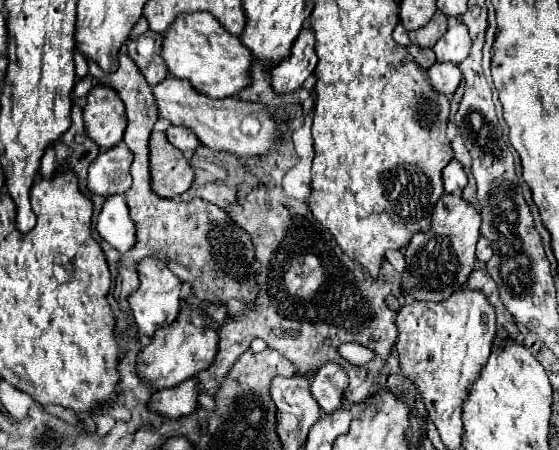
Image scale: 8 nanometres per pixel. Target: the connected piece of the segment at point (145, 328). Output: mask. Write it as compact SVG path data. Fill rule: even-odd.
M155 259L141 261L137 265L137 269L139 269L141 285L139 285L137 293L133 293L129 297L129 305L131 305L133 317L135 317L135 321L139 325L139 333L151 337L159 327L171 325L171 321L175 321L175 317L177 317L177 313L181 309L181 297L179 297L181 281L165 265L161 265Z

